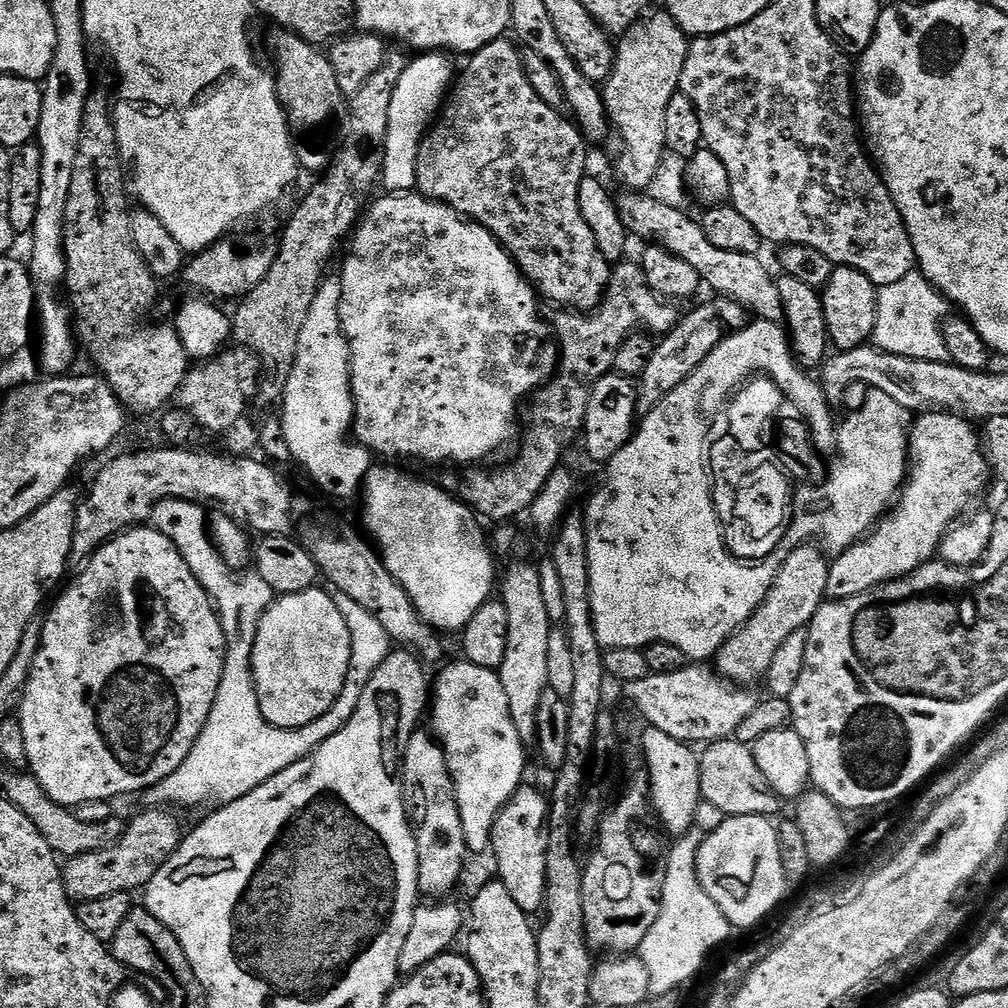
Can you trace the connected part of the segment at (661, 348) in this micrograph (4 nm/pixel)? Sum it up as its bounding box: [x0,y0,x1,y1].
[636,298,750,417]

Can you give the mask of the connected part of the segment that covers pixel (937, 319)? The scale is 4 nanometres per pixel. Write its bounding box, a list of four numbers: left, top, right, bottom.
[875,274,950,364]

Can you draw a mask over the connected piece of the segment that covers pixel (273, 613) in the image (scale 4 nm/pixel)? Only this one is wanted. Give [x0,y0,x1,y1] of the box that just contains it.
[252,586,352,729]

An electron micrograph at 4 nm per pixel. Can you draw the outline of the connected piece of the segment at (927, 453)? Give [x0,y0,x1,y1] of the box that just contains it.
[828,410,990,600]

